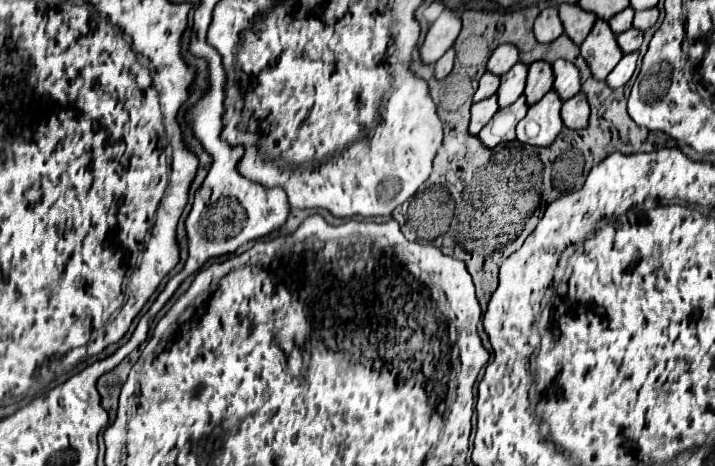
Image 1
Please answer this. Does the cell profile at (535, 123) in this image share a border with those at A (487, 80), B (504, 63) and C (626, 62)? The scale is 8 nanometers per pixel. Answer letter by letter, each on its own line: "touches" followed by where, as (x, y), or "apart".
A: apart
B: apart
C: apart

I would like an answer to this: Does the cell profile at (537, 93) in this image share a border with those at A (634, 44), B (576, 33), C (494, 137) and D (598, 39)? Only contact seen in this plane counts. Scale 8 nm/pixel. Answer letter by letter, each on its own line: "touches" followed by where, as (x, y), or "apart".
A: apart
B: apart
C: touches (525, 99)
D: apart

